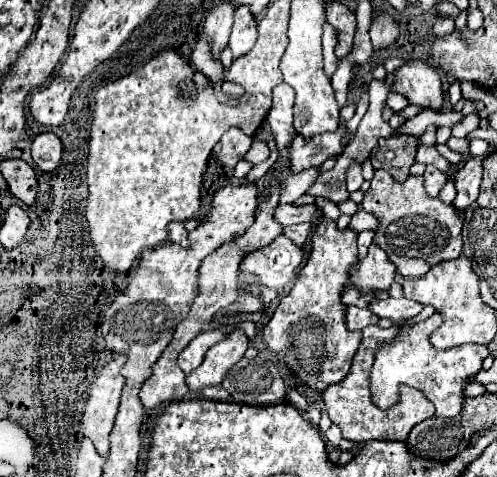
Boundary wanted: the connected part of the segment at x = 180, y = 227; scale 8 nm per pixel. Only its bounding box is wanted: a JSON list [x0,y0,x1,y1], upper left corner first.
[168,221,188,247]

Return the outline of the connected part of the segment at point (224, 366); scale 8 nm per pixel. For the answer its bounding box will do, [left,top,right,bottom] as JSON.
[186,327,250,391]

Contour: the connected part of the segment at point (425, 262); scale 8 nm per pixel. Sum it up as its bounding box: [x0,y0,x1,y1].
[362,169,462,279]

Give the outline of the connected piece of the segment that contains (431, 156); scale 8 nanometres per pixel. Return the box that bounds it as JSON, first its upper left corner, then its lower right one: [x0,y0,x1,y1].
[416,145,452,177]

